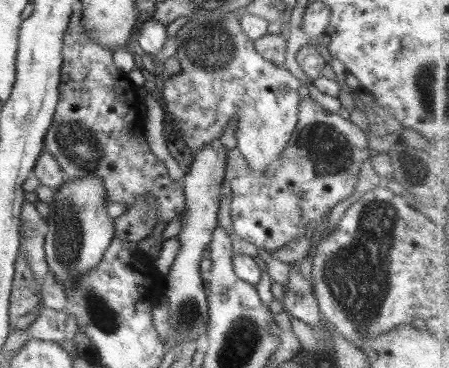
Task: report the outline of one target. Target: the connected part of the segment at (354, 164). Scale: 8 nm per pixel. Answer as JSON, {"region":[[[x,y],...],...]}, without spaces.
{"region":[[[303,92],[303,96],[299,99],[297,122],[295,124],[294,130],[292,131],[292,136],[290,136],[288,142],[286,142],[286,146],[284,146],[284,150],[282,150],[278,156],[277,165],[271,165],[270,168],[266,170],[266,174],[262,174],[262,176],[256,176],[256,174],[251,174],[249,171],[245,171],[241,174],[237,174],[237,176],[227,178],[225,187],[229,188],[231,192],[229,215],[232,229],[234,229],[234,234],[240,240],[244,240],[254,245],[256,249],[267,252],[280,249],[283,245],[286,245],[288,242],[290,242],[290,240],[307,238],[309,241],[311,241],[316,238],[321,227],[326,223],[325,219],[327,218],[329,210],[334,206],[334,204],[338,204],[340,200],[348,198],[348,196],[353,193],[354,186],[358,180],[357,176],[360,170],[360,166],[366,158],[370,158],[370,156],[368,156],[368,140],[364,140],[363,138],[364,137],[362,132],[357,125],[354,125],[349,120],[342,119],[338,114],[330,113],[322,109],[320,105],[315,103],[314,100],[310,99],[310,97],[308,97]]]}

